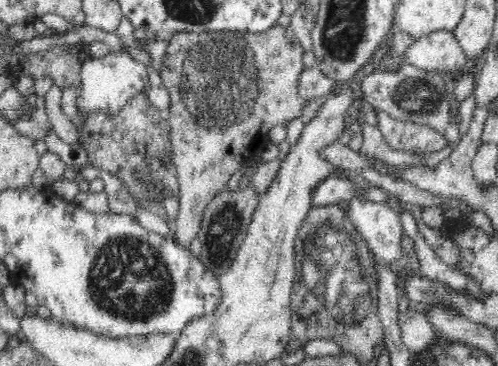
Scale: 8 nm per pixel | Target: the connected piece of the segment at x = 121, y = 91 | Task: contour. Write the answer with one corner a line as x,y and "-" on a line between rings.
125,46
122,47
122,50
110,51
109,54
102,58
89,57
82,63
81,85
78,97
76,98
76,107
79,113
96,110
96,112
104,112
108,116
117,114
132,96
135,96
138,92
145,91
144,85
146,85
148,81
149,76
146,66
134,60
134,58
125,51

